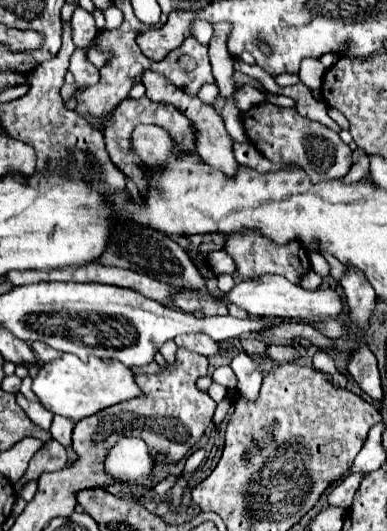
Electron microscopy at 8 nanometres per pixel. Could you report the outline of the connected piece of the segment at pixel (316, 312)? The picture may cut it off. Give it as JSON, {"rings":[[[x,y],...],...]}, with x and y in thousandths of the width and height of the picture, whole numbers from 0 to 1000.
{"rings":[[[685,516],[674,524],[633,527],[612,535],[581,561],[633,580],[659,599],[726,599],[726,603],[809,603],[809,599],[840,599],[840,595],[876,595],[886,588],[886,565],[881,557],[855,542],[819,542],[819,546],[788,546],[773,535],[752,535],[731,520]]]}

